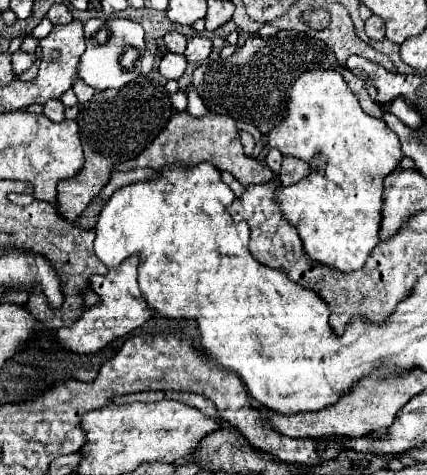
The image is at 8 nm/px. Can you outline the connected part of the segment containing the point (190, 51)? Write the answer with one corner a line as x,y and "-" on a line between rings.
193,37
193,39
189,39
183,55
185,55
187,63
201,63
209,57
209,53
211,53
211,39

